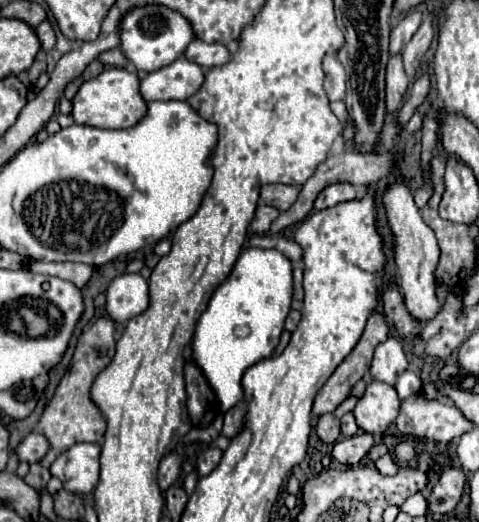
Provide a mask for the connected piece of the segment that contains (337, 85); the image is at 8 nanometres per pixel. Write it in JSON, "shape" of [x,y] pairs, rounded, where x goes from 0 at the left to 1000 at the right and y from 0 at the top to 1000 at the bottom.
{"shape":[[[681,102],[676,117],[672,117],[681,151],[676,151],[676,174],[685,182],[689,193],[706,193],[718,190],[718,174],[722,174],[722,140],[718,128],[710,125],[710,117],[701,113],[701,105]]]}

